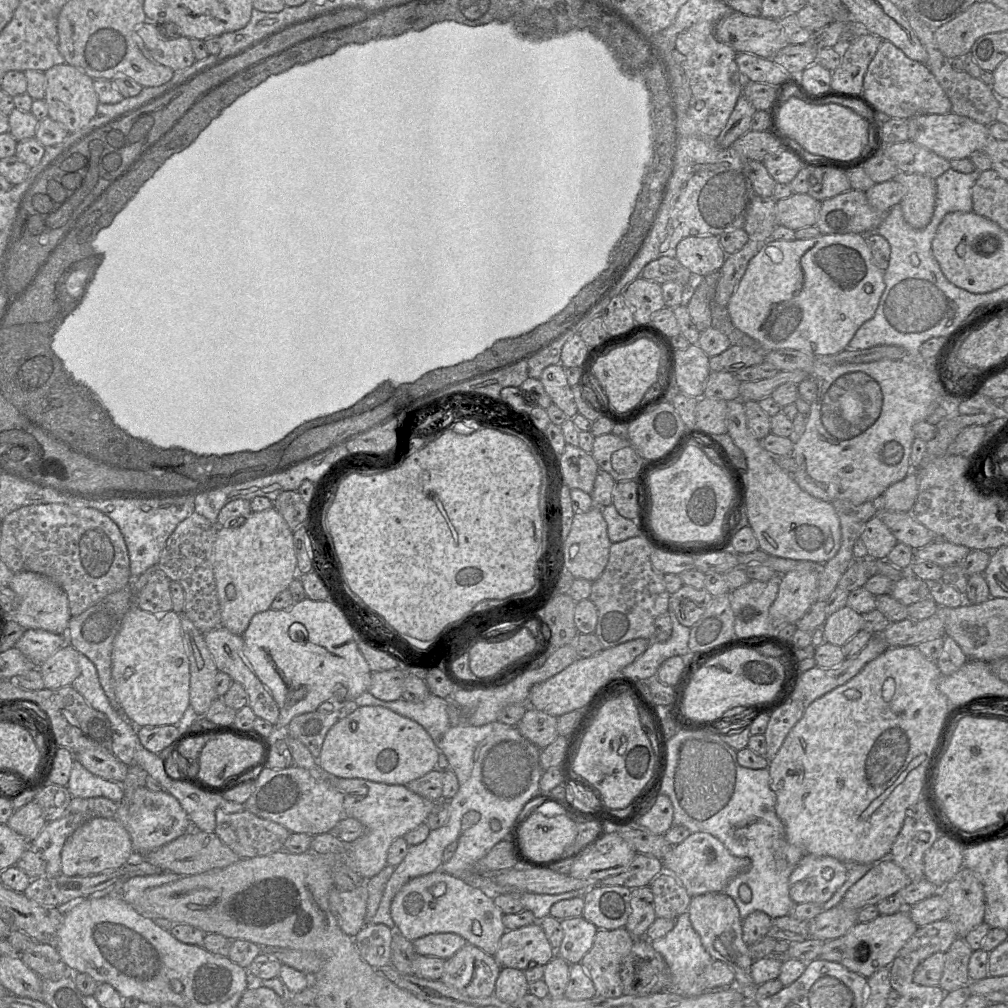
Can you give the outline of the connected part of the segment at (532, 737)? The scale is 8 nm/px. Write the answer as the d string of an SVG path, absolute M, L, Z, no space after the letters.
M532 707L527 708L516 727L524 738L540 749L546 748L558 736L557 717Z

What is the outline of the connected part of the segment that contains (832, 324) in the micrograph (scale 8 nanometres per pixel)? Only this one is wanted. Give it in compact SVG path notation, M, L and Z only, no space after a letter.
M860 234L769 239L749 261L726 309L732 324L754 339L763 351L798 350L809 355L835 355L846 350L860 326L874 316L885 290L884 272L873 263L866 239Z

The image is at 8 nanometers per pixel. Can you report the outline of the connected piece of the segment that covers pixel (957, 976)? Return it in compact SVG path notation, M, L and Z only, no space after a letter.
M957 938L945 953L945 964L939 987L945 992L969 985L968 964L972 950L964 938Z

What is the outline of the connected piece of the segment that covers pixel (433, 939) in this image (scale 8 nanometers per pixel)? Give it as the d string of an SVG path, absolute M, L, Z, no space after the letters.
M454 933L429 934L412 941L416 954L444 960L452 957L466 943L464 938Z

